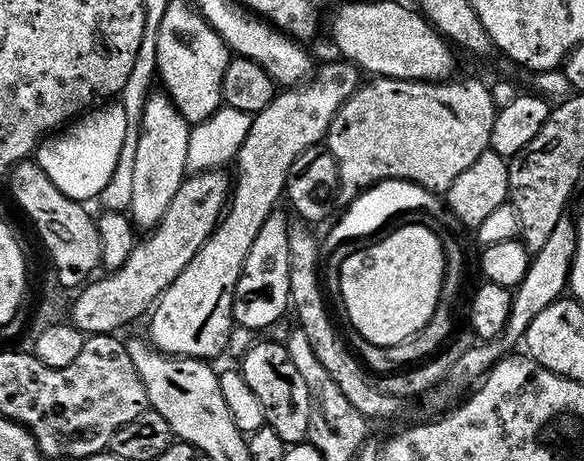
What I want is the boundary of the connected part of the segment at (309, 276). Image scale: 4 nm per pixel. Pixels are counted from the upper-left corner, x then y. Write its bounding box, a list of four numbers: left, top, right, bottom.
[288,221,402,421]

